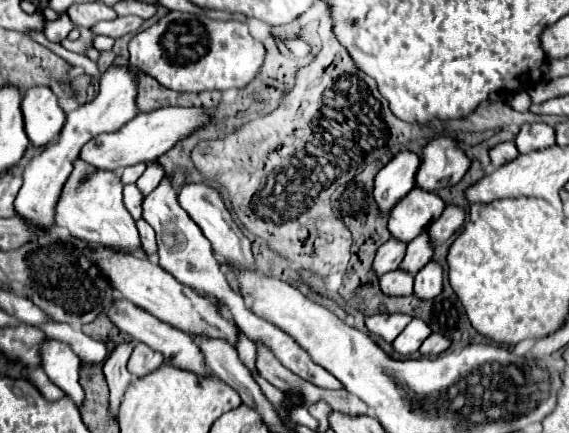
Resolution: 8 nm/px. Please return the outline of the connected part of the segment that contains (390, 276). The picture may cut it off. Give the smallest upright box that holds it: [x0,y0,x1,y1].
[379,269,413,295]

